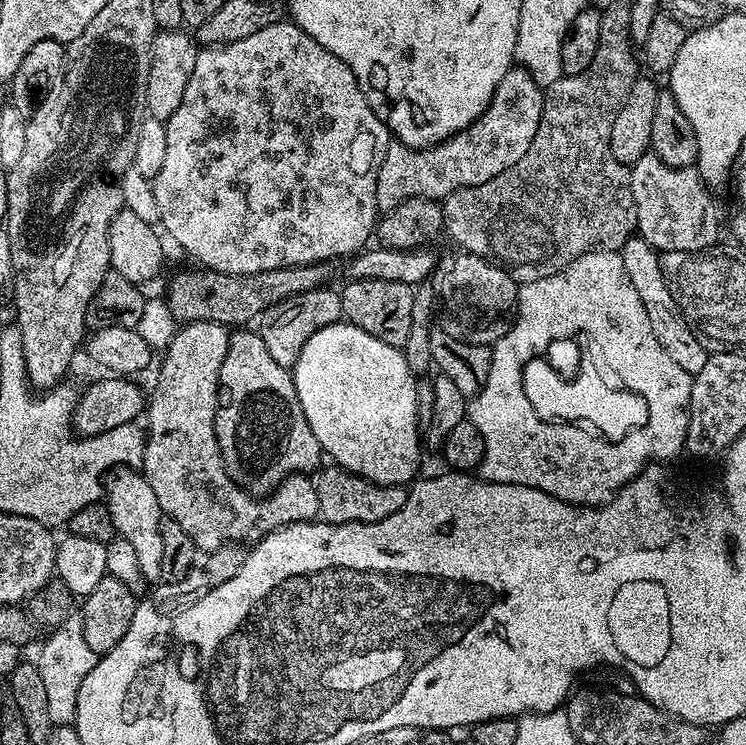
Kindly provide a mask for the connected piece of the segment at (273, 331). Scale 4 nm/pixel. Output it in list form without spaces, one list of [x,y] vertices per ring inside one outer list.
[[[325,286],[315,288],[309,292],[303,292],[283,300],[281,304],[275,304],[264,313],[258,324],[258,331],[262,342],[266,342],[266,350],[270,350],[274,362],[286,369],[293,369],[298,362],[298,354],[302,354],[302,348],[306,342],[310,342],[312,335],[320,328],[331,324],[341,323],[344,311],[340,301],[340,293],[335,287]]]

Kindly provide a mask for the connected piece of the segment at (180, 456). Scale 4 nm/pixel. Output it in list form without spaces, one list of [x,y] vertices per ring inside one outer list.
[[[213,320],[183,325],[163,353],[164,365],[160,368],[156,389],[150,392],[150,403],[146,408],[148,424],[146,423],[142,475],[146,482],[150,482],[154,498],[158,498],[160,512],[167,519],[178,522],[178,526],[182,526],[182,530],[190,534],[200,550],[221,548],[226,542],[255,542],[287,524],[307,524],[320,515],[316,486],[307,475],[290,476],[274,492],[257,498],[238,487],[224,468],[216,441],[214,417],[218,377],[226,358],[229,335],[229,329],[225,325]]]

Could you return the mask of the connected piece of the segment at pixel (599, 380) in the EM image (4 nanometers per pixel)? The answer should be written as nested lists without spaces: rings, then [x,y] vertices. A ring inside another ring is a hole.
[[[588,348],[581,354],[581,368],[573,379],[561,378],[550,367],[545,357],[537,357],[523,370],[522,384],[525,398],[537,416],[545,420],[579,422],[592,427],[608,440],[627,439],[632,433],[643,428],[649,418],[646,400],[620,386],[614,388],[598,370],[597,359]]]

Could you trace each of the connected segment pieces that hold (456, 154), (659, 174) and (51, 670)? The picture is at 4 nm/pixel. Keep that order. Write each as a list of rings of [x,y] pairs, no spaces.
[[[513,66],[506,74],[506,78],[502,78],[502,82],[498,82],[498,86],[494,90],[494,98],[490,98],[490,106],[482,113],[478,119],[470,126],[466,126],[466,130],[462,130],[458,134],[454,134],[449,140],[444,140],[440,144],[433,144],[430,148],[411,148],[399,142],[389,143],[386,150],[386,158],[382,158],[382,166],[378,166],[378,182],[376,183],[376,207],[381,213],[394,210],[394,206],[398,206],[402,202],[406,202],[410,198],[430,198],[443,202],[450,194],[454,194],[463,188],[470,186],[482,186],[482,182],[490,182],[490,178],[498,178],[498,174],[502,174],[502,170],[506,170],[510,166],[514,166],[514,162],[518,162],[518,158],[522,158],[522,154],[526,154],[526,150],[530,150],[530,142],[534,142],[534,134],[538,134],[538,122],[542,118],[542,110],[544,109],[544,92],[541,85],[534,82],[534,78],[519,66]]]
[[[650,151],[630,168],[630,190],[634,190],[636,232],[657,252],[701,252],[717,247],[720,220],[716,217],[713,193],[696,167],[666,166]]]
[[[79,615],[67,616],[59,626],[47,633],[48,641],[34,657],[38,674],[42,674],[42,682],[46,689],[46,706],[50,710],[53,725],[71,725],[76,718],[76,698],[78,686],[82,686],[82,678],[94,670],[98,656],[90,649],[82,632]]]

